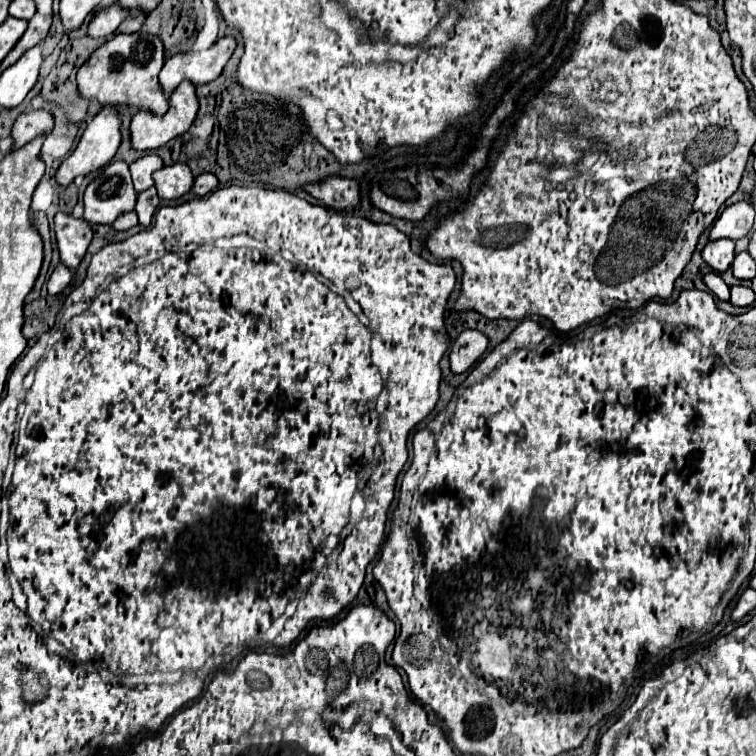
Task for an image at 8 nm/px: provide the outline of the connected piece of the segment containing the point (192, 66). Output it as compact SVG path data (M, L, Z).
M220 37L206 51L180 51L172 55L166 59L166 65L160 71L160 85L164 93L170 95L184 79L192 81L194 85L214 81L228 63L234 47L234 37Z

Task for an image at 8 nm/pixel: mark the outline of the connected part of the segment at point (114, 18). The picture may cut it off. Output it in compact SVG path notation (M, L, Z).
M112 5L106 9L98 9L92 21L88 23L88 35L90 37L110 37L118 29L118 25L128 17L126 9L120 9L120 5Z

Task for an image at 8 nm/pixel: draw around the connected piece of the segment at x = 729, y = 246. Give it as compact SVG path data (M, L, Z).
M710 241L702 251L702 259L714 269L714 273L724 273L734 259L734 241Z

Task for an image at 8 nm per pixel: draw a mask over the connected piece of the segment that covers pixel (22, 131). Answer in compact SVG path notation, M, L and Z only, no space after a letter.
M30 109L22 113L12 129L14 147L22 147L38 135L48 135L54 127L54 115L48 109Z

